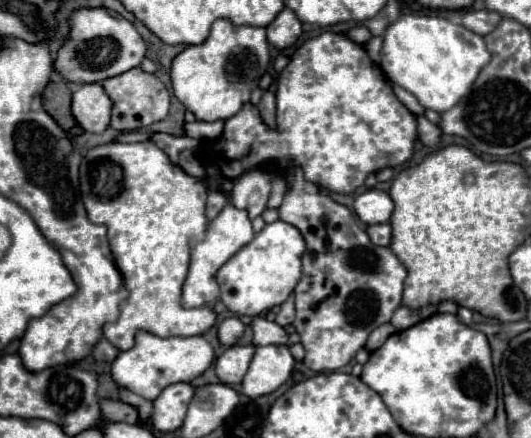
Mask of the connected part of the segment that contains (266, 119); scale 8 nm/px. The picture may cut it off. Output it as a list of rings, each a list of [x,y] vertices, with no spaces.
[[[271,91],[263,93],[263,99],[259,103],[259,115],[267,127],[275,129],[275,95]]]

